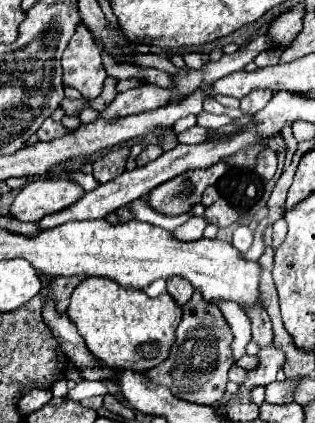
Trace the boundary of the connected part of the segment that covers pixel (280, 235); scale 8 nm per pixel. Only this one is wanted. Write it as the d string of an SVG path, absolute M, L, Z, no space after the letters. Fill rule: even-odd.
M279 218L275 224L273 224L273 248L279 248L283 244L287 236L287 226L285 226L285 220Z

